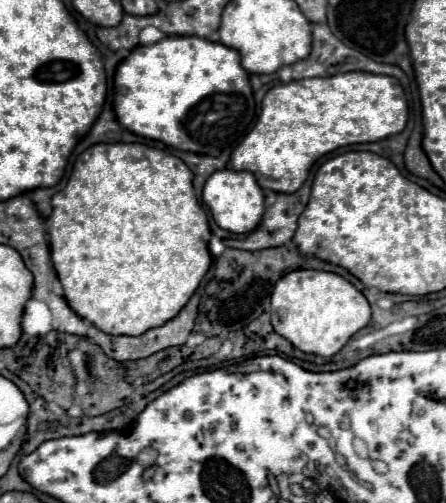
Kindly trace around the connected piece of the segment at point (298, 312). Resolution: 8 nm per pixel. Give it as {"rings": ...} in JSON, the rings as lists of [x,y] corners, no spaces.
{"rings":[[[292,270],[272,290],[272,326],[298,350],[318,356],[336,354],[360,328],[370,322],[366,296],[346,278],[324,270]]]}

